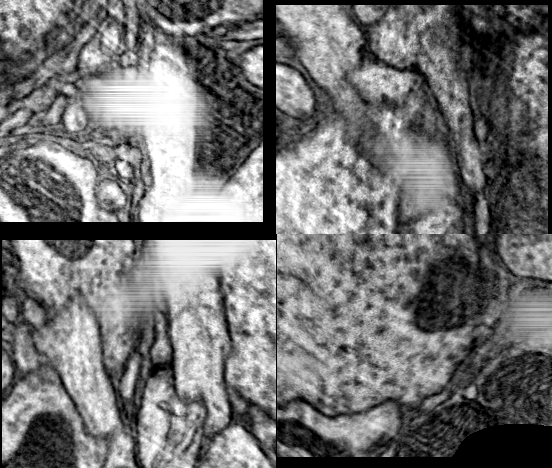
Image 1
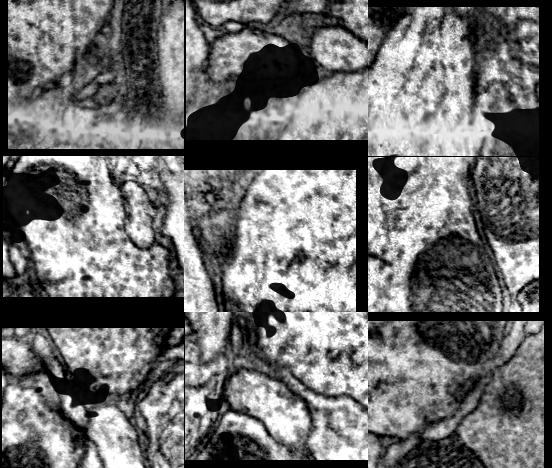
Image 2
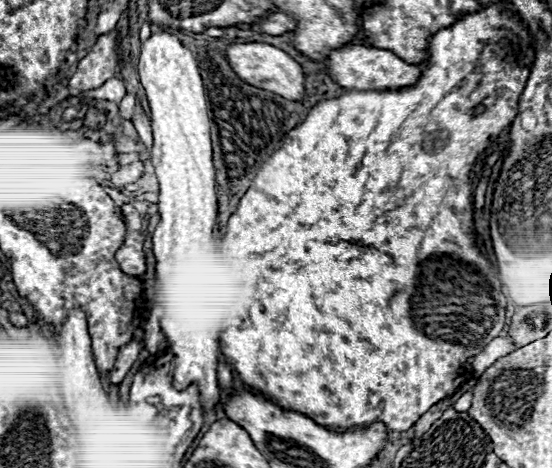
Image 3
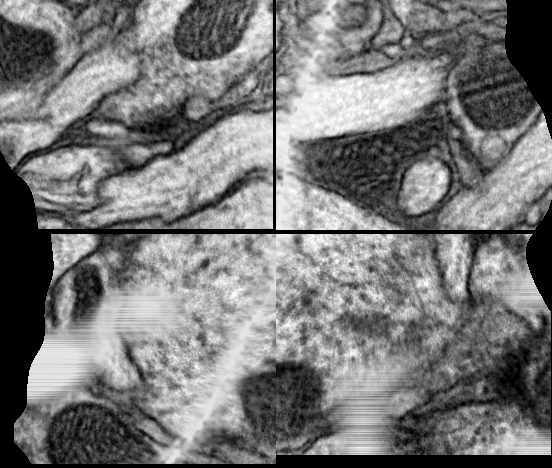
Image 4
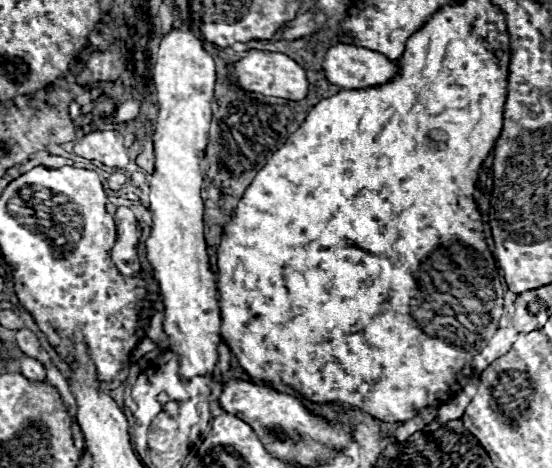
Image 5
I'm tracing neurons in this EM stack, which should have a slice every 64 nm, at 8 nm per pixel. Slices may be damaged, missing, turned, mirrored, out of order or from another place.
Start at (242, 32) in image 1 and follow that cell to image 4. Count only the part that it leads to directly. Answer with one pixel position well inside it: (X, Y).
(468, 172)

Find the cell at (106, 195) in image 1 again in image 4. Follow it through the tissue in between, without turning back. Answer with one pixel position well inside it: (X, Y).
(247, 84)

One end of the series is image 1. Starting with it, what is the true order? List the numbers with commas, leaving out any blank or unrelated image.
1, 4, 3, 5, 2

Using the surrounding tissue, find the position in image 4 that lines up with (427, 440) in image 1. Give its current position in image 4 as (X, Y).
(107, 436)

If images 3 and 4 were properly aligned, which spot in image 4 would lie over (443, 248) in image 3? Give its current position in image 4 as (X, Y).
(326, 380)

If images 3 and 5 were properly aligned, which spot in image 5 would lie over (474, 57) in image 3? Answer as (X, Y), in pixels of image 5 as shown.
(454, 55)

